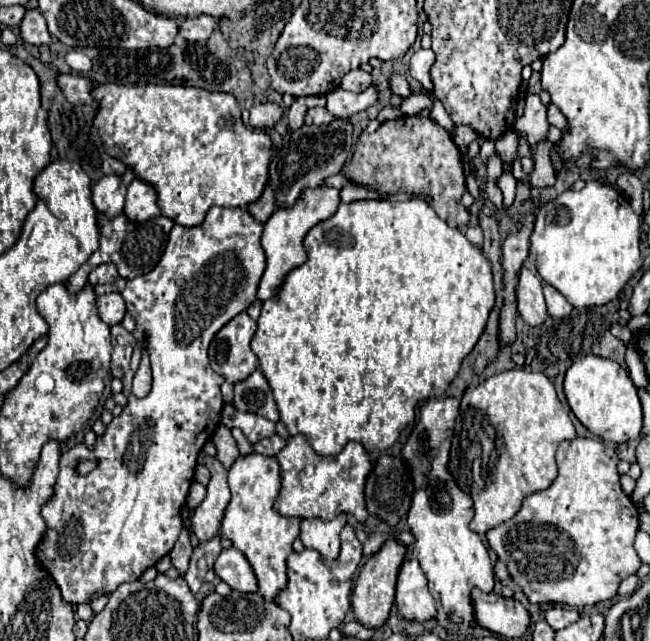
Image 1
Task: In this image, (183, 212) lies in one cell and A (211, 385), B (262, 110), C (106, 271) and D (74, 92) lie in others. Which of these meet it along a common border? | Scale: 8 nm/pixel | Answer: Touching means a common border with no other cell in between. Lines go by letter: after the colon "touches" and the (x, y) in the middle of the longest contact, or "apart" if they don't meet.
A: touches (208, 212)
B: touches (258, 128)
C: apart
D: touches (92, 95)

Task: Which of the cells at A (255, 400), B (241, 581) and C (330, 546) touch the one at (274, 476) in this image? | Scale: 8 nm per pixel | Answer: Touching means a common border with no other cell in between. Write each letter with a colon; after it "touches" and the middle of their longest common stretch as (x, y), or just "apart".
A: apart
B: touches (248, 563)
C: touches (300, 527)

